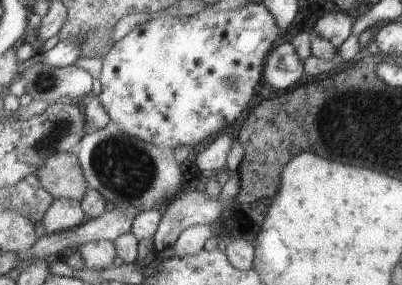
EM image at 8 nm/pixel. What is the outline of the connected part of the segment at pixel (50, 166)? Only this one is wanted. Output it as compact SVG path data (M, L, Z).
M71 151L52 154L35 174L55 198L81 201L90 188L78 154Z

